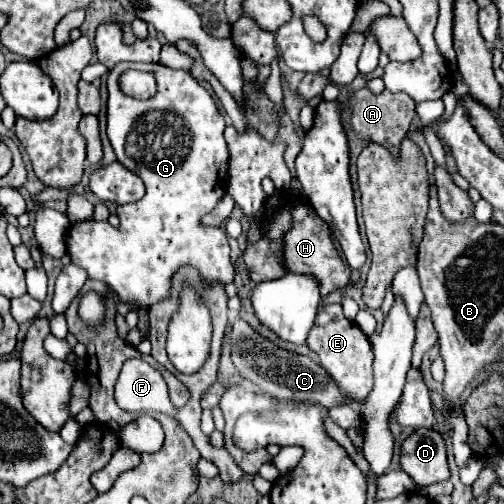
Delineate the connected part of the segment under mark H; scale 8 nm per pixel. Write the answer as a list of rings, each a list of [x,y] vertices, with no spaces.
[[[296,198],[292,200],[292,228],[288,236],[284,236],[284,262],[286,262],[288,272],[292,274],[318,276],[322,298],[334,290],[342,290],[350,282],[350,276],[352,276],[350,266],[342,260],[342,256],[338,254],[338,250],[334,248],[330,240],[328,224],[314,210],[310,210],[304,202]]]

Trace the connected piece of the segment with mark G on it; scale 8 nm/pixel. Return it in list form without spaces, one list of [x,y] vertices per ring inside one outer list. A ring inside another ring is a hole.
[[[120,62],[116,64],[110,72],[108,72],[108,128],[106,128],[106,134],[108,134],[108,140],[116,152],[116,158],[120,164],[124,164],[126,168],[134,168],[134,172],[142,178],[144,186],[146,186],[146,194],[142,200],[134,202],[134,204],[126,204],[126,206],[118,206],[118,216],[120,216],[120,228],[112,228],[108,222],[96,222],[96,220],[88,220],[88,222],[78,222],[78,224],[72,224],[70,230],[68,230],[68,236],[66,236],[66,246],[68,246],[68,252],[72,256],[72,264],[78,264],[82,266],[86,272],[88,272],[88,278],[92,280],[102,280],[102,282],[108,282],[120,296],[122,302],[128,302],[132,306],[132,310],[142,310],[142,308],[150,308],[154,302],[162,300],[164,296],[168,296],[168,290],[170,290],[170,278],[172,274],[178,270],[178,266],[182,264],[192,264],[196,266],[202,276],[208,280],[208,282],[232,282],[234,280],[234,266],[232,266],[232,260],[230,260],[230,246],[228,246],[228,238],[226,234],[220,230],[220,228],[208,228],[208,226],[202,226],[200,224],[200,218],[204,214],[208,214],[210,210],[214,210],[214,206],[218,204],[218,200],[226,194],[226,188],[228,188],[228,146],[226,146],[226,140],[224,140],[224,116],[218,112],[212,96],[208,94],[208,90],[190,76],[190,72],[186,70],[172,70],[172,68],[166,68],[162,64],[132,64],[132,62]],[[126,70],[144,70],[144,72],[154,72],[156,74],[156,80],[158,80],[158,92],[152,100],[134,100],[130,96],[124,96],[120,86],[118,86],[118,76]]]

